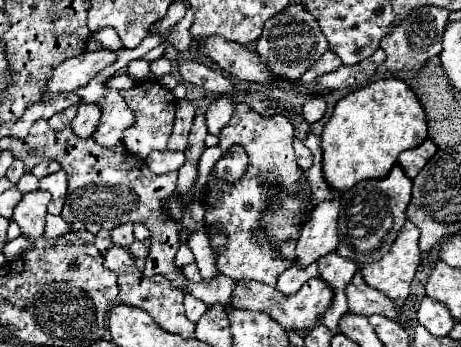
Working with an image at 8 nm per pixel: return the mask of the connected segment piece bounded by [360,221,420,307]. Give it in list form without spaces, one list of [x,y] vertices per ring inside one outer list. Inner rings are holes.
[[[406,221],[390,251],[380,261],[374,261],[360,271],[368,285],[394,299],[400,307],[408,297],[410,281],[420,265],[418,235],[420,229],[412,221]]]

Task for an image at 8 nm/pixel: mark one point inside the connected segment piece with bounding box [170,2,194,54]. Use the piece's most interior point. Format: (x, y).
(180, 37)

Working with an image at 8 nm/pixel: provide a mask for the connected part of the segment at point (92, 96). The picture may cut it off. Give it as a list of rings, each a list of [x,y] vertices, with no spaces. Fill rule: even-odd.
[[[136,47],[136,49],[120,49],[115,53],[117,59],[114,65],[108,65],[102,73],[90,79],[86,87],[76,91],[82,97],[82,101],[98,103],[102,107],[102,121],[92,135],[100,145],[122,145],[122,133],[130,129],[130,125],[134,125],[134,113],[130,111],[122,95],[116,89],[106,89],[104,83],[120,69],[126,69],[126,65],[132,59],[140,59],[140,51]]]

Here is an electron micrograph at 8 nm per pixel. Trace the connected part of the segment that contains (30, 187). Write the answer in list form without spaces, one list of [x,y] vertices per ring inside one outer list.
[[[24,175],[18,183],[16,183],[16,187],[18,187],[18,191],[20,193],[32,193],[32,191],[36,191],[38,189],[38,177],[34,177],[34,175]]]

